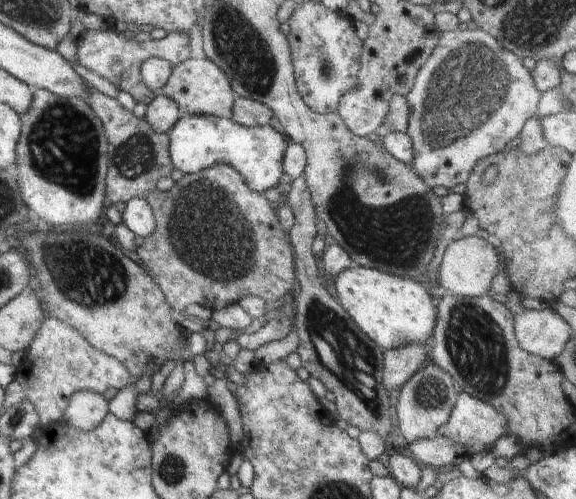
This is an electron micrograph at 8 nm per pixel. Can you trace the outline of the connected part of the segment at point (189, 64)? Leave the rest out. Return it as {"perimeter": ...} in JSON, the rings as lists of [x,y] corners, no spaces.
{"perimeter":[[[200,53],[176,65],[165,86],[157,90],[156,94],[173,98],[179,106],[181,116],[192,113],[193,115],[232,119],[232,110],[236,100],[231,82],[225,77],[221,68]]]}

